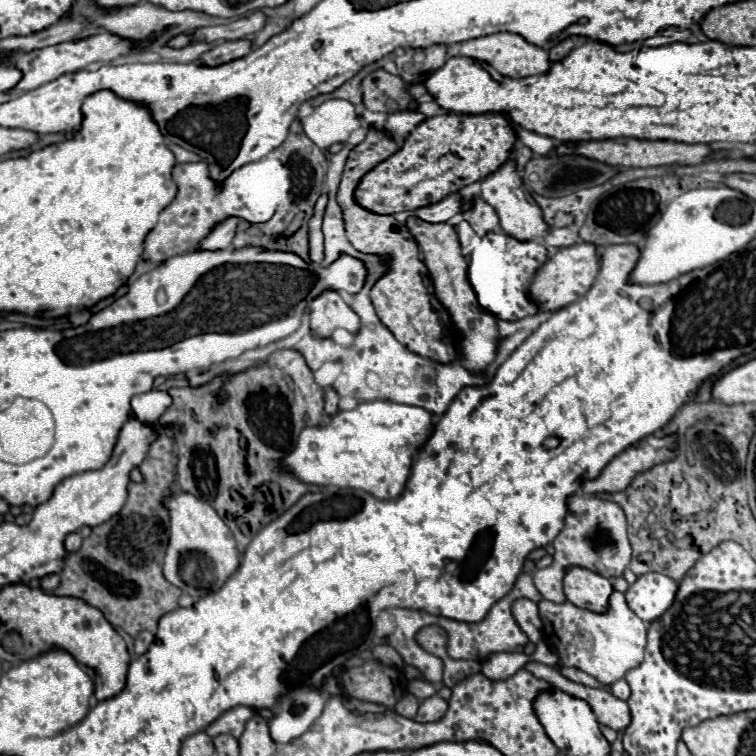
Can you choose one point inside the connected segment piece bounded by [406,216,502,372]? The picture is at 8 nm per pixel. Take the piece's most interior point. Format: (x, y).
(439, 245)

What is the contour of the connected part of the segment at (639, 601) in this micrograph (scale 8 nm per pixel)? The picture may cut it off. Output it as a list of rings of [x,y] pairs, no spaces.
[[[644,574],[626,592],[626,602],[630,610],[644,622],[654,622],[660,618],[676,598],[678,582],[666,574]]]

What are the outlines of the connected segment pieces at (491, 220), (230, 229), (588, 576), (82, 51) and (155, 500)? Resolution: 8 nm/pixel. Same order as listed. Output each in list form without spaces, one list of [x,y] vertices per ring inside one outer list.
[[[475,197],[475,204],[463,212],[463,217],[466,222],[466,217],[476,217],[477,225],[481,225],[481,237],[485,236],[488,232],[497,232],[500,230],[499,219],[494,209],[482,200],[480,197]]]
[[[226,218],[212,228],[212,232],[198,244],[198,250],[226,250],[232,244],[234,232],[238,226],[238,218]]]
[[[570,568],[564,576],[564,594],[578,608],[604,614],[612,592],[614,586],[608,578],[586,568]]]
[[[98,34],[98,36],[92,36],[92,38],[86,38],[86,40],[80,40],[80,42],[62,42],[62,44],[56,44],[56,46],[48,46],[48,48],[40,48],[40,50],[32,50],[28,54],[22,54],[16,62],[16,68],[22,70],[24,78],[18,82],[16,88],[10,90],[10,94],[22,94],[22,92],[28,92],[28,90],[34,90],[46,82],[52,82],[56,80],[58,76],[62,74],[68,74],[68,72],[76,72],[76,70],[82,70],[86,68],[88,64],[92,62],[110,62],[118,56],[126,56],[132,52],[132,46],[128,40],[122,40],[114,34]]]
[[[156,432],[156,440],[150,444],[144,462],[140,464],[140,472],[144,480],[138,484],[136,482],[128,484],[128,500],[124,508],[112,520],[92,528],[92,534],[82,542],[82,548],[66,556],[64,570],[60,572],[60,586],[52,592],[54,596],[82,598],[86,604],[98,608],[112,626],[122,628],[132,638],[138,636],[138,632],[142,630],[156,632],[158,620],[164,614],[178,608],[178,596],[182,594],[182,590],[172,586],[162,576],[162,558],[168,546],[168,526],[170,526],[168,512],[162,506],[162,498],[170,494],[170,488],[176,482],[176,454],[172,438]]]

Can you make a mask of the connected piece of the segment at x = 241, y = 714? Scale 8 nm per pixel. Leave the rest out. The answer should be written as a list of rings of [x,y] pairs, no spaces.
[[[236,706],[228,712],[224,712],[216,722],[212,722],[206,732],[210,736],[218,736],[218,734],[232,734],[234,738],[240,738],[240,734],[244,732],[244,726],[248,722],[248,718],[254,716],[254,710],[250,706]]]

